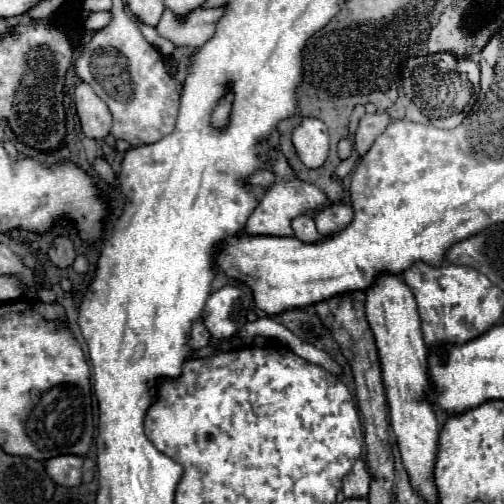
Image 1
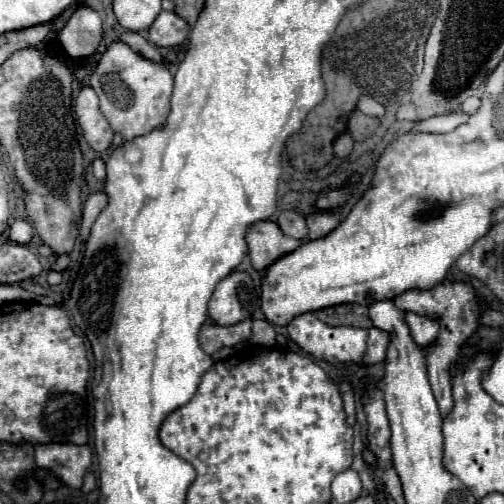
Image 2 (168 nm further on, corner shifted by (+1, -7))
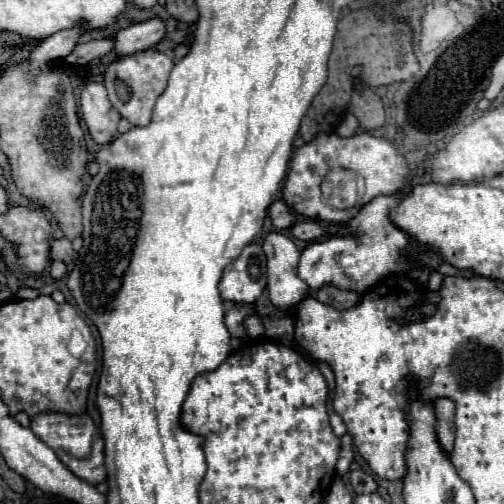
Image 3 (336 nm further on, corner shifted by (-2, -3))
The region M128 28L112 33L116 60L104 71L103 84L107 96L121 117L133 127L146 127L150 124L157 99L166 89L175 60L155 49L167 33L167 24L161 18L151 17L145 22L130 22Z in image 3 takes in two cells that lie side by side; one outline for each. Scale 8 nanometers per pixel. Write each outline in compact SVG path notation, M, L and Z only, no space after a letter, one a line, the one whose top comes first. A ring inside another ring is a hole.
M152 16L145 22L130 22L126 25L131 26L111 34L114 39L113 49L116 52L116 59L155 48L167 33L167 24L159 17Z
M155 48L114 60L106 67L103 75L103 84L112 106L133 127L148 126L156 101L166 89L174 65L174 59Z

